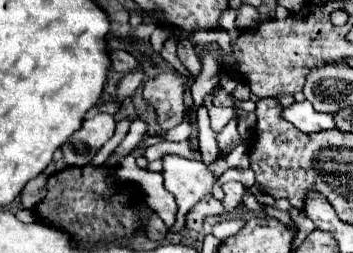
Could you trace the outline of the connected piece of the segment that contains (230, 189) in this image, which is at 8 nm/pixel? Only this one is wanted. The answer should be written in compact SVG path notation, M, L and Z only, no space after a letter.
M226 183L222 189L224 189L224 201L222 201L224 207L226 209L234 209L240 203L242 195L244 195L242 183Z

